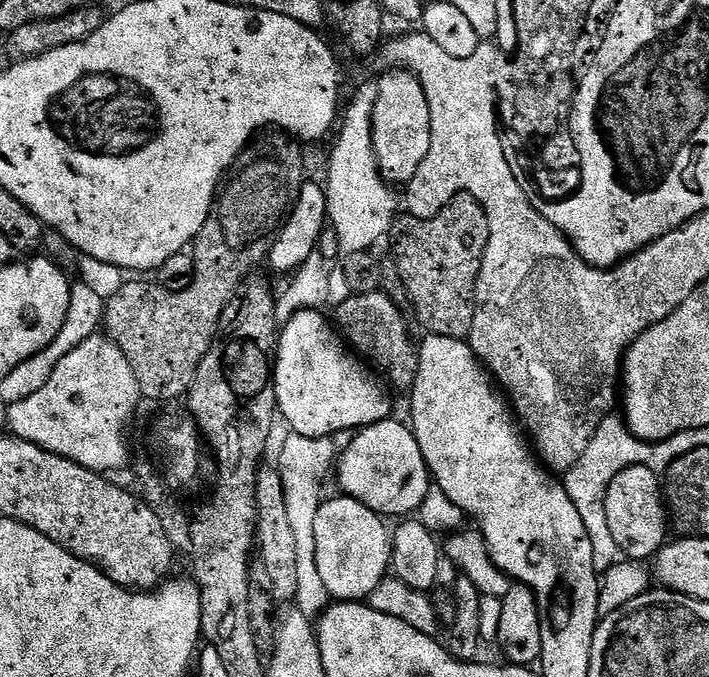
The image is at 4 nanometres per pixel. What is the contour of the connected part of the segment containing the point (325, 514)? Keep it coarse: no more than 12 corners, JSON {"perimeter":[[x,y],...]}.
{"perimeter":[[351,496],[325,499],[314,558],[329,597],[364,602],[389,575],[390,528]]}

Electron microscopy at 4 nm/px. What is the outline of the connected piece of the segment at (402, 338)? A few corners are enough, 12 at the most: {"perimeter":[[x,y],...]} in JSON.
{"perimeter":[[379,290],[335,309],[343,339],[387,383],[411,390],[418,344]]}

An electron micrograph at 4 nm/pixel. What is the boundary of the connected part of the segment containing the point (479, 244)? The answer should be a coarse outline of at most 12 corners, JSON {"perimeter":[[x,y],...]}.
{"perimeter":[[478,198],[392,222],[423,331],[468,338],[490,242]]}

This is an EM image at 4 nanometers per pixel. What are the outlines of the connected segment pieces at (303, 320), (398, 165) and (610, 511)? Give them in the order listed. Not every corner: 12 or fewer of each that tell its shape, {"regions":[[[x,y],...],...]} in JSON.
{"regions":[[[293,311],[274,361],[291,431],[389,419],[389,389],[323,311]],[[411,70],[376,87],[372,145],[389,185],[430,150],[430,106]],[[630,466],[610,482],[604,521],[627,559],[669,539],[662,480]]]}

